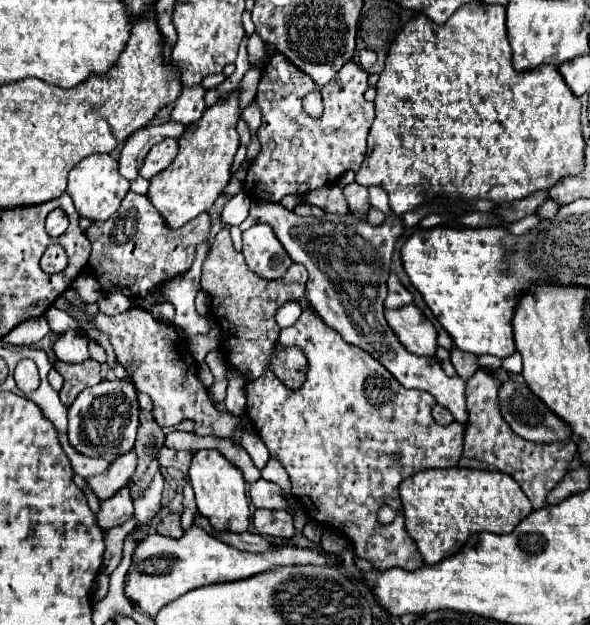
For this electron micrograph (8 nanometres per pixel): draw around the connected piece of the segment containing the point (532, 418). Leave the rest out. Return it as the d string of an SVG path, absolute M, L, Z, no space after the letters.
M509 380L501 386L499 392L501 398L501 412L509 426L513 428L515 434L519 434L525 440L531 442L567 442L571 440L571 428L567 426L565 420L561 420L555 412L551 412L543 400L535 400L535 394L527 388L527 384L521 384L517 380Z

